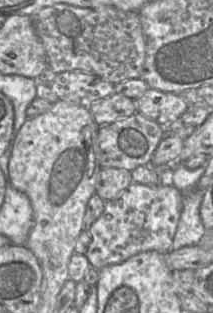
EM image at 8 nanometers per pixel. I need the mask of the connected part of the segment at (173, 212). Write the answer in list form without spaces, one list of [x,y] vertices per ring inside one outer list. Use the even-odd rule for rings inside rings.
[[[132,182],[115,198],[105,201],[103,213],[88,227],[90,244],[85,256],[93,268],[101,270],[141,252],[166,254],[172,248],[182,209],[183,194],[171,183],[143,185]]]

